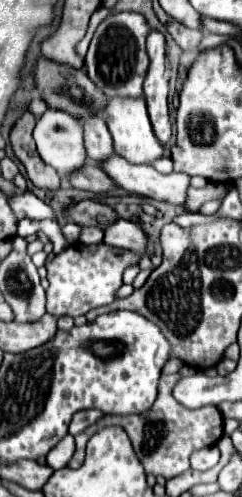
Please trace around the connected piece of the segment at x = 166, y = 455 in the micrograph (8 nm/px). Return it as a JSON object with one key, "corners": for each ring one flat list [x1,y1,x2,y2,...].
{"corners":[[163,374,161,390,155,404,145,414,129,414,129,416,101,416,95,424,119,424,131,436,131,444,135,454,141,458,141,464,147,474,163,476,165,480,175,478,189,470,189,456,205,446,213,446,223,436,223,418,215,406,205,406,199,410,187,410,181,406,171,390,177,384,181,374]]}

